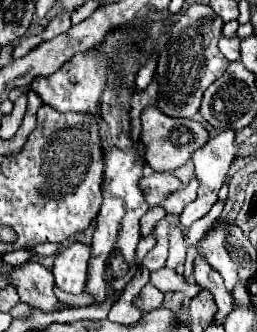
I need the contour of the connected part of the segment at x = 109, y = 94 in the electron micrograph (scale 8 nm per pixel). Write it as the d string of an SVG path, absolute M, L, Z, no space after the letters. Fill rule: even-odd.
M88 50L82 54L76 54L72 60L68 60L58 72L46 78L36 78L30 88L42 98L44 104L54 106L58 112L88 112L98 118L100 124L100 136L102 136L102 148L104 148L104 182L102 182L102 208L96 218L96 230L92 238L92 258L88 266L88 280L86 280L86 294L94 298L94 304L106 302L112 294L120 292L126 288L126 284L132 280L136 270L140 268L136 264L136 246L140 242L140 216L148 210L148 204L138 188L138 180L144 176L144 146L138 142L138 146L132 144L130 140L130 118L128 118L128 108L130 108L130 98L132 92L126 86L114 86L114 72L104 56L100 56L96 50Z

